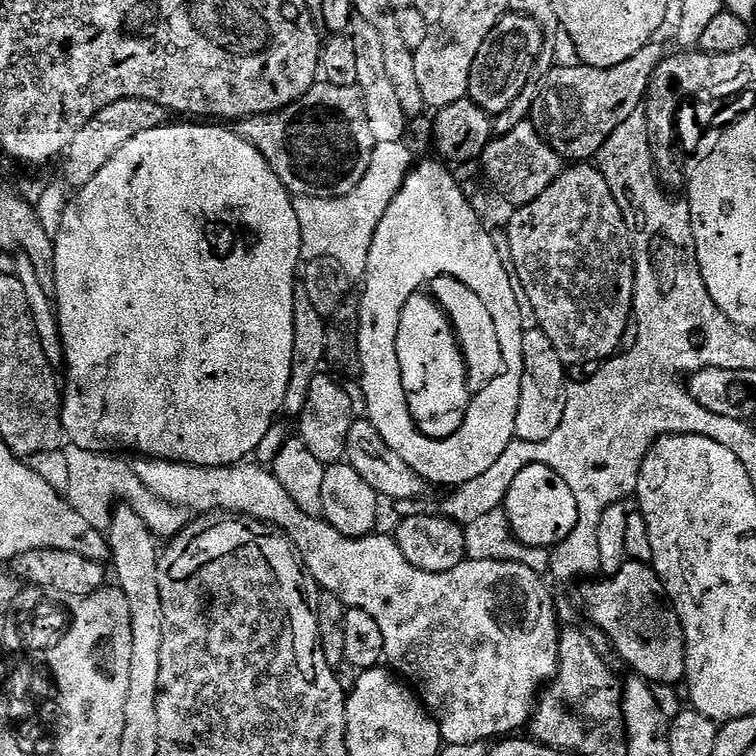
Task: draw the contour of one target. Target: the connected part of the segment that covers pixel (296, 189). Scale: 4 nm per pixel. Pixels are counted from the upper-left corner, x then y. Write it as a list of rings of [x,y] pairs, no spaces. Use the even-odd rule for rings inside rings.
[[[323,82],[313,84],[309,92],[302,94],[302,98],[282,110],[269,112],[267,116],[243,117],[234,130],[264,155],[274,174],[278,174],[278,178],[288,187],[293,197],[309,196],[329,200],[350,194],[350,190],[354,190],[354,186],[362,182],[362,174],[366,174],[370,166],[370,154],[374,154],[376,145],[359,88],[330,86]]]

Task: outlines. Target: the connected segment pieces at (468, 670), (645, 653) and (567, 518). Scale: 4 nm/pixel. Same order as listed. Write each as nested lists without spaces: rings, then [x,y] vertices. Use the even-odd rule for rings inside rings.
[[[140,458],[137,461],[134,464],[134,469],[138,478],[142,480],[146,489],[152,491],[158,498],[169,500],[192,514],[220,513],[250,516],[253,520],[261,520],[264,525],[271,526],[287,536],[292,541],[292,547],[296,549],[296,554],[300,557],[300,563],[304,565],[307,575],[311,579],[313,576],[321,584],[319,587],[323,591],[339,598],[344,603],[345,609],[366,610],[366,614],[370,614],[370,618],[374,618],[374,622],[378,622],[378,627],[382,629],[384,660],[418,693],[424,707],[436,719],[436,725],[440,727],[440,739],[445,745],[457,744],[461,746],[467,743],[492,742],[497,738],[519,733],[516,731],[523,724],[525,727],[529,723],[534,709],[528,704],[528,696],[536,696],[532,692],[532,684],[536,684],[536,680],[540,680],[540,676],[548,676],[548,672],[555,672],[552,669],[552,623],[558,619],[558,613],[556,613],[556,604],[552,601],[552,592],[544,585],[545,577],[541,573],[530,570],[530,566],[522,566],[518,562],[469,560],[467,558],[458,566],[454,566],[454,570],[446,570],[445,572],[418,570],[418,566],[412,566],[406,560],[406,554],[402,554],[402,550],[391,535],[373,534],[362,538],[350,538],[346,534],[338,534],[338,530],[334,530],[334,526],[330,526],[327,520],[306,514],[306,510],[298,510],[298,505],[294,502],[294,498],[290,498],[290,494],[286,494],[282,482],[278,482],[278,478],[271,470],[256,462],[241,462],[232,464],[229,468],[199,468],[193,464],[179,464],[173,460]]]
[[[628,560],[622,570],[618,570],[618,574],[593,579],[584,586],[580,600],[584,603],[585,614],[592,618],[595,629],[607,634],[611,651],[617,652],[632,667],[631,671],[635,675],[653,686],[676,684],[684,680],[684,627],[676,609],[672,607],[659,574],[651,564]]]
[[[535,464],[526,466],[510,482],[510,490],[503,502],[514,535],[526,546],[555,549],[578,526],[578,502],[570,486],[566,486],[562,474],[554,474],[550,466]]]

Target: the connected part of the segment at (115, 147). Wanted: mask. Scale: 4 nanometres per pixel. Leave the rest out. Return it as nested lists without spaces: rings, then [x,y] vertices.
[[[122,98],[118,102],[110,102],[110,106],[98,110],[98,114],[94,114],[94,118],[90,118],[90,122],[86,122],[82,130],[78,130],[78,134],[74,134],[74,138],[64,149],[63,183],[72,190],[84,188],[86,182],[90,182],[90,178],[94,178],[94,174],[98,174],[98,170],[102,170],[102,166],[106,166],[106,162],[110,162],[110,158],[114,158],[114,154],[118,154],[118,150],[126,146],[126,142],[130,142],[130,138],[146,134],[146,130],[161,128],[169,120],[167,108],[146,98]]]

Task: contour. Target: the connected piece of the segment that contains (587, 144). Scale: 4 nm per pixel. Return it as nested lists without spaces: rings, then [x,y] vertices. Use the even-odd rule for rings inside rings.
[[[648,43],[634,58],[609,68],[591,68],[573,62],[547,73],[540,93],[532,100],[530,119],[538,134],[564,162],[588,162],[599,157],[602,146],[630,114],[641,111],[644,95],[652,88],[652,75],[666,55],[665,49]]]

